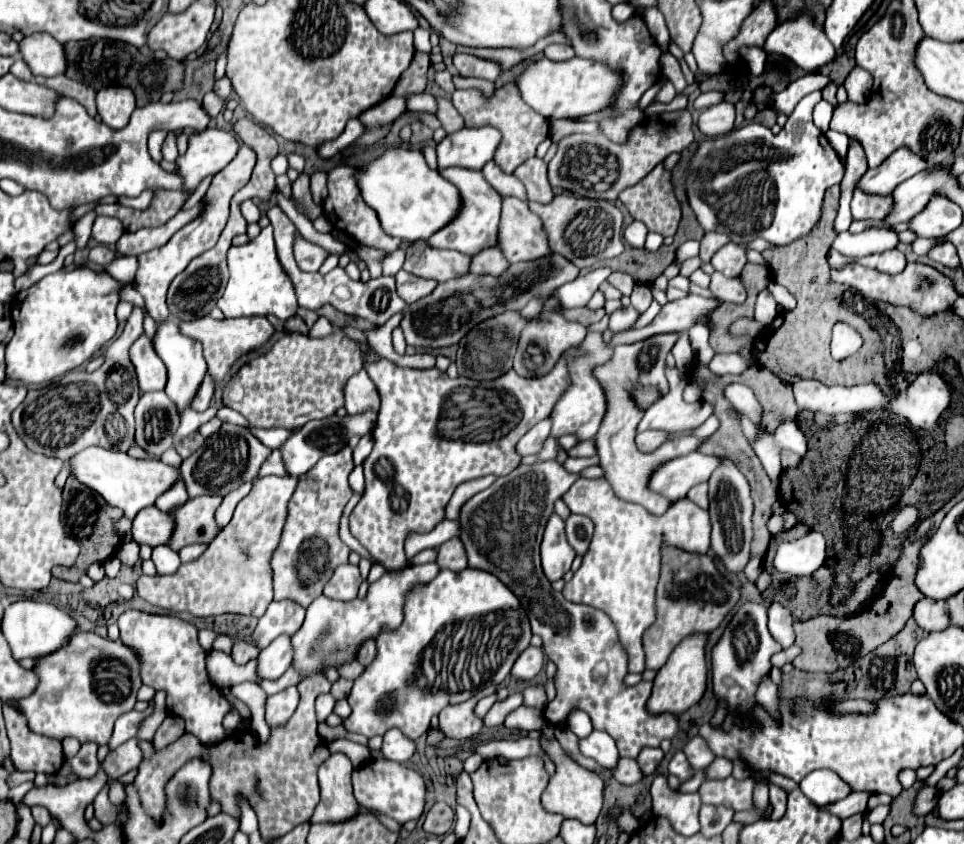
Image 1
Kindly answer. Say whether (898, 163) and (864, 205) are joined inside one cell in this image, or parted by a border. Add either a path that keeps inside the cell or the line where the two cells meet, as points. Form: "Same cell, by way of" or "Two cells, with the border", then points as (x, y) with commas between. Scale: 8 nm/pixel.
Two cells, with the border (853, 190), (864, 192), (869, 196), (885, 197), (892, 195)

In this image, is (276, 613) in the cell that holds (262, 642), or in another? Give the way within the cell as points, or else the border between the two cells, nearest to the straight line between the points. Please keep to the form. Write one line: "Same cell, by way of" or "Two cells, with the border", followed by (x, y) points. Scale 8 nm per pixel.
Same cell, by way of (276, 629)

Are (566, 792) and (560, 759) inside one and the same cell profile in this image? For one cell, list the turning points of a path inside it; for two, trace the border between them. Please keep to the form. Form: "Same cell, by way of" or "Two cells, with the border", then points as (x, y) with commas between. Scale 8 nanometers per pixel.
Same cell, by way of (564, 776)

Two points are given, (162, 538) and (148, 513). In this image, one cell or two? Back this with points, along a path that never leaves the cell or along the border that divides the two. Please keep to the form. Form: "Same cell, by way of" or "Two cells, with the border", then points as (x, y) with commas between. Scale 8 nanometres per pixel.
Same cell, by way of (154, 527)

